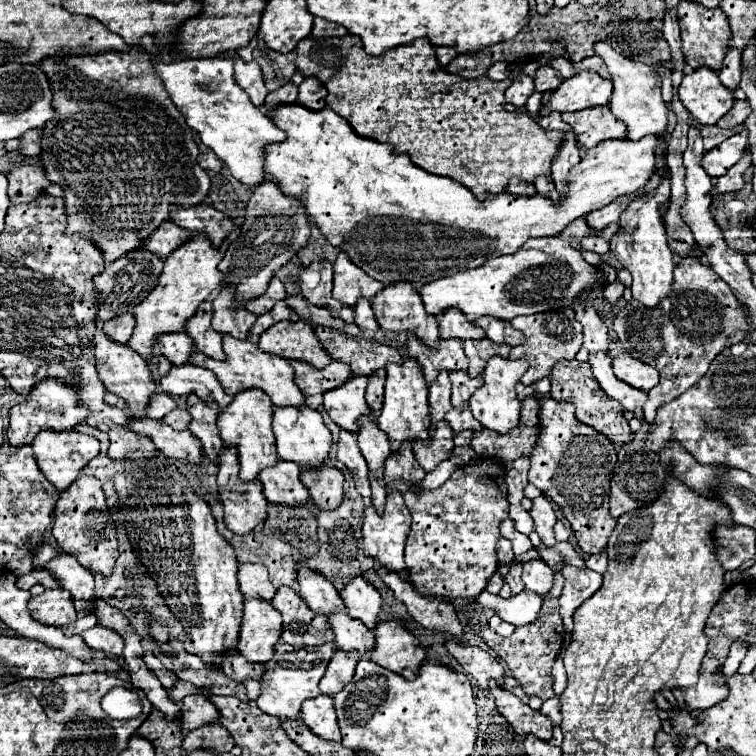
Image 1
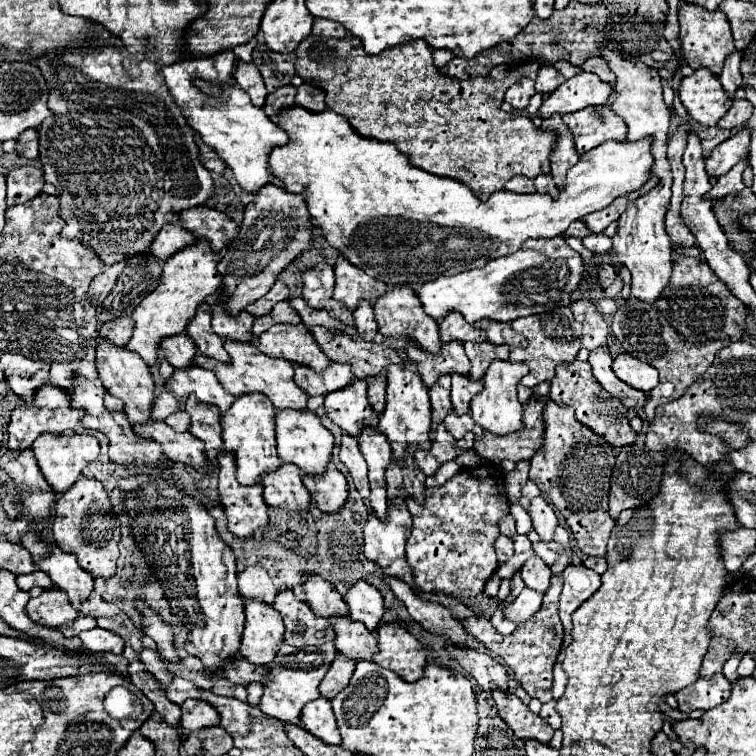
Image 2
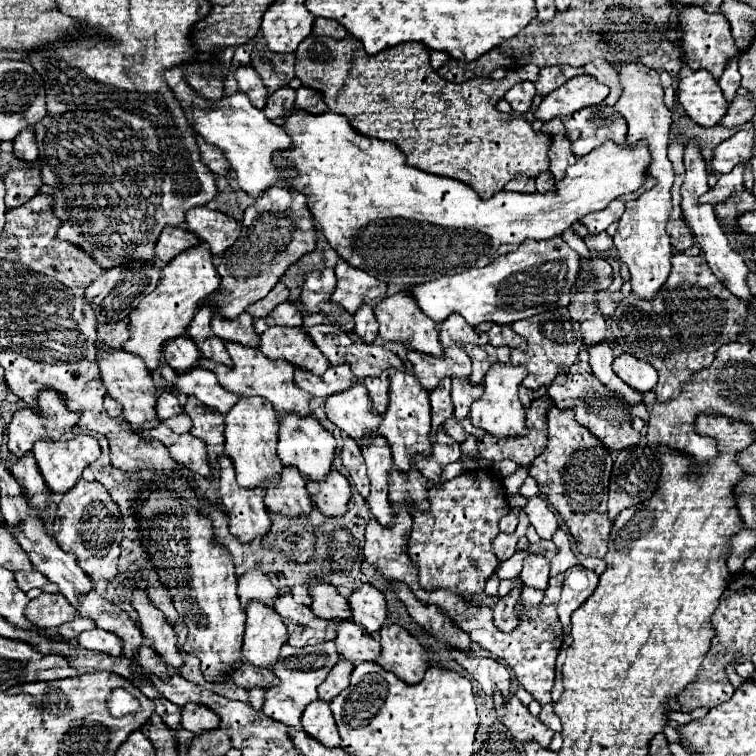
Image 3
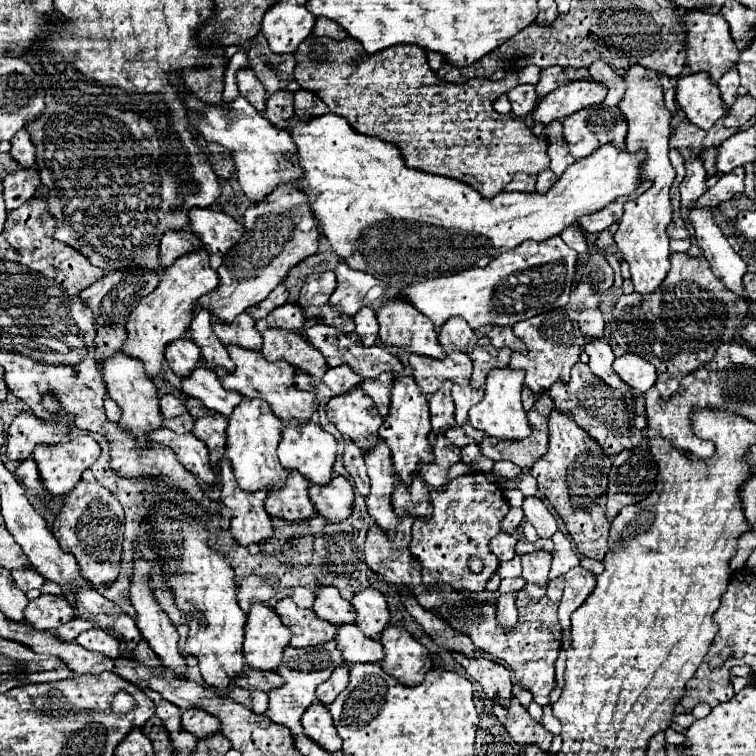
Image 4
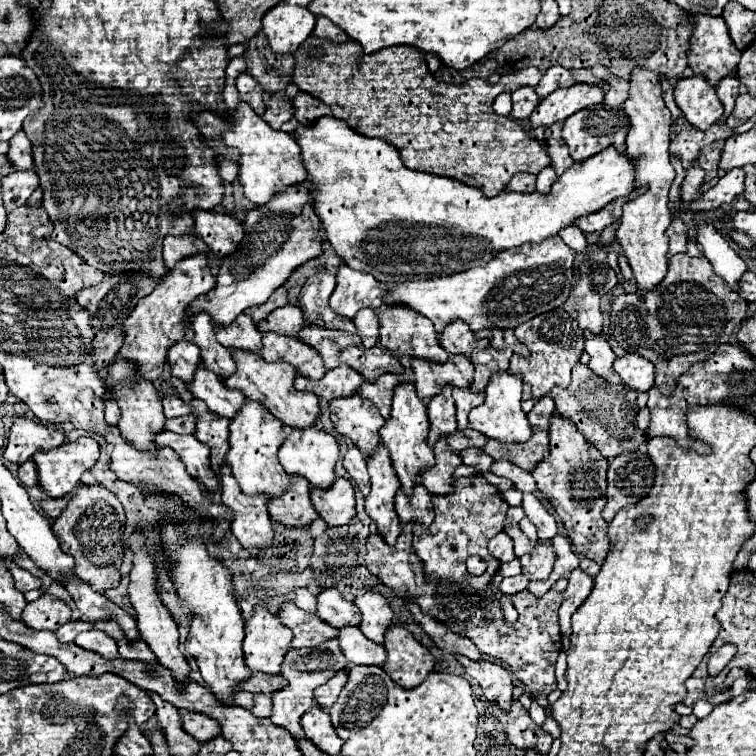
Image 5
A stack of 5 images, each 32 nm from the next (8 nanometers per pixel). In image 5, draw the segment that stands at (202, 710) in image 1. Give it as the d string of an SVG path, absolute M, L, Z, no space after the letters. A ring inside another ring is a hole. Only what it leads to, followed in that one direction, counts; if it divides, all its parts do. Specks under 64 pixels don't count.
M184 712L182 714L182 728L192 734L198 742L206 742L220 734L220 724L202 712Z

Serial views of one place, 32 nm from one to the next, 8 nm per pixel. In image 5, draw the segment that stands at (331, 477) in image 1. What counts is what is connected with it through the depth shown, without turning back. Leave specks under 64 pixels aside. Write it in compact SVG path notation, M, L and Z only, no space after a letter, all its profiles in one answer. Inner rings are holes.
M338 478L328 490L312 488L310 498L328 526L346 524L354 516L354 488L346 478Z

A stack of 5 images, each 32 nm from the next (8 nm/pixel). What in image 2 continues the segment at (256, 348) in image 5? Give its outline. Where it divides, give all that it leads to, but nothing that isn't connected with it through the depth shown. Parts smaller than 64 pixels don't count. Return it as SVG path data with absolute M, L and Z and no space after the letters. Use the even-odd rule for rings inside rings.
M216 300L212 304L212 330L222 336L222 338L232 338L232 340L240 340L240 342L250 342L252 338L252 324L256 318L252 318L246 310L236 314L236 316L228 316L228 312L224 312L224 300Z

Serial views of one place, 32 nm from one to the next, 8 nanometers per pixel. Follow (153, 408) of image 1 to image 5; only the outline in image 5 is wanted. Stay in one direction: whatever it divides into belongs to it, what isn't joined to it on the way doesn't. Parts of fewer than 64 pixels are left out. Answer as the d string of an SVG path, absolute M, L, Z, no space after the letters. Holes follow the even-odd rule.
M164 396L162 398L162 406L164 406L164 416L166 418L190 414L190 406L184 400L180 400L178 396Z

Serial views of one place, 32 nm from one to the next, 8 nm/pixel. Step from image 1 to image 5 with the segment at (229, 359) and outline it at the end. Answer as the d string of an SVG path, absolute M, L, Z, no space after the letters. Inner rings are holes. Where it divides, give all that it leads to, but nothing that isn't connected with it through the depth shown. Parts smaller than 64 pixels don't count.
M230 348L230 354L236 362L236 372L224 380L228 388L240 390L246 398L262 402L282 424L294 426L294 428L306 428L312 426L316 416L320 414L318 406L318 396L310 392L298 392L294 388L294 378L296 378L296 368L288 362L266 362L262 356L254 352L244 352L240 348Z

